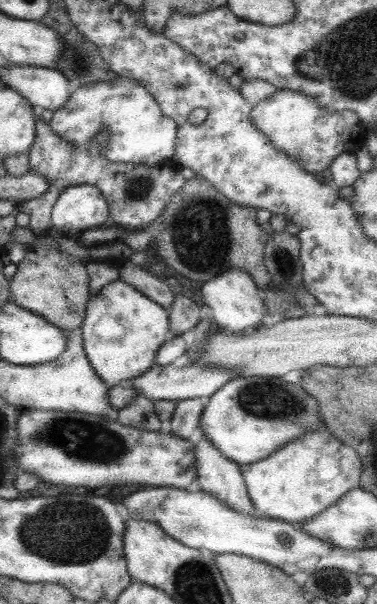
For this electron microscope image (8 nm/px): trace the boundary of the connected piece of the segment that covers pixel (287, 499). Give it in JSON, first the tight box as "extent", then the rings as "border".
{"extent":[240,429,360,526],"border":[[[328,429],[308,431],[306,436],[292,440],[270,456],[240,465],[248,496],[258,514],[300,526],[360,485],[360,455],[332,435]]]}

